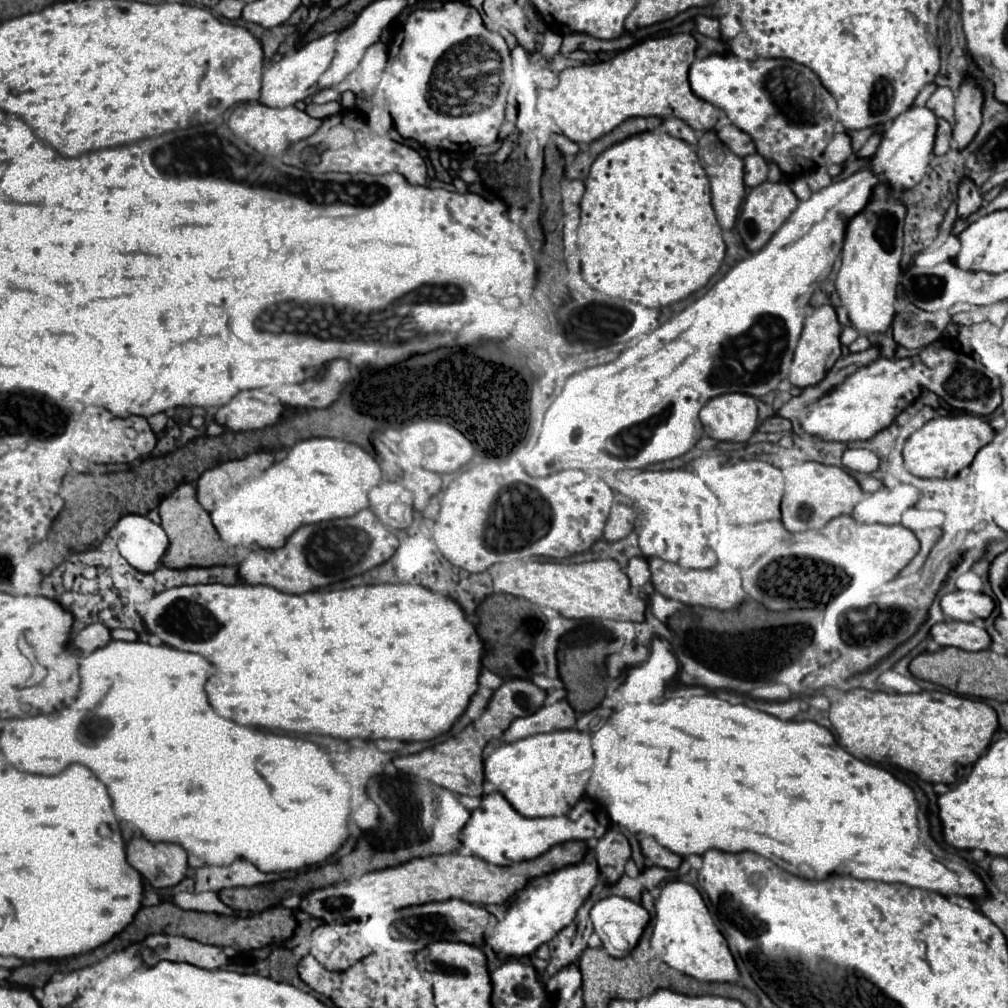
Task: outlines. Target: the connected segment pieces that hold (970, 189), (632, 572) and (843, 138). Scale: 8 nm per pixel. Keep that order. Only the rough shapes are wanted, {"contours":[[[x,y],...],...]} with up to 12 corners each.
{"contours":[[[972,180],[958,190],[958,218],[966,220],[982,206],[982,196]],[[644,556],[630,558],[626,574],[636,588],[650,580]],[[836,132],[826,146],[830,164],[842,164],[854,154],[848,132]]]}

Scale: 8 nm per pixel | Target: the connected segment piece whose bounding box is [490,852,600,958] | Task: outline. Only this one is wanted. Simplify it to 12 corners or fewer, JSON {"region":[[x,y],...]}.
{"region":[[582,864],[530,880],[490,940],[500,958],[534,954],[574,920],[598,882]]}

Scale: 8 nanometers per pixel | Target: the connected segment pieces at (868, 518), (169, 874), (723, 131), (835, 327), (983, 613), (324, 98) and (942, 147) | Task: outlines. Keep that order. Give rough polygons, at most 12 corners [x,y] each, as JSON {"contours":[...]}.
{"contours":[[[910,484],[880,488],[854,508],[866,524],[898,524],[920,500]],[[128,842],[126,858],[154,888],[176,886],[188,870],[184,848]],[[734,124],[716,128],[734,154],[746,158],[756,152],[754,140]],[[836,310],[804,322],[788,380],[816,386],[842,356]],[[954,592],[940,600],[946,618],[986,620],[996,600],[982,592]],[[336,88],[316,93],[315,104],[325,104],[339,100],[341,94]],[[938,120],[934,154],[950,150],[952,126]]]}

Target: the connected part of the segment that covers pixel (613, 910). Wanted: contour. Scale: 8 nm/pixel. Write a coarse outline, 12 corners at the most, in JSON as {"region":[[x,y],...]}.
{"region":[[620,896],[590,910],[606,952],[631,951],[650,922],[642,904]]}

